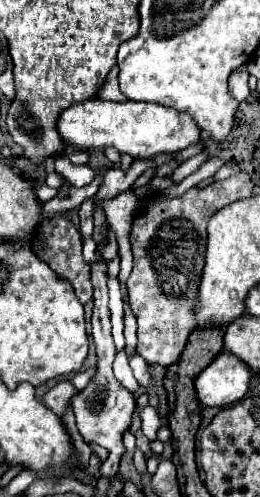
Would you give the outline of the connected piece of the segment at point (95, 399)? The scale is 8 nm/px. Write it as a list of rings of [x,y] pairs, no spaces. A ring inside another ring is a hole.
[[[98,259],[90,263],[92,267],[92,285],[94,285],[94,313],[92,313],[92,337],[96,343],[96,353],[98,353],[98,373],[96,377],[88,383],[88,387],[83,389],[74,399],[71,405],[74,407],[76,425],[79,433],[86,443],[97,443],[106,447],[109,451],[108,458],[101,464],[100,469],[104,477],[114,477],[120,469],[120,459],[124,453],[124,443],[122,437],[128,431],[132,423],[132,413],[134,413],[134,395],[124,389],[112,373],[112,363],[116,355],[116,347],[112,343],[110,335],[110,309],[108,309],[108,287],[106,287],[106,261]],[[86,397],[86,399],[84,399]],[[94,405],[99,405],[98,411]]]

